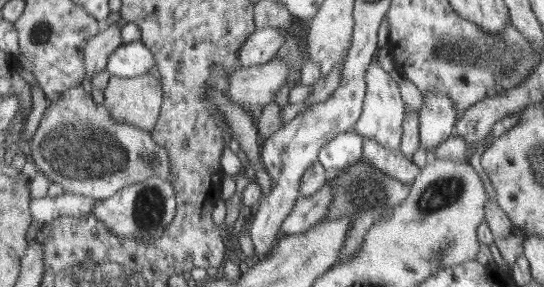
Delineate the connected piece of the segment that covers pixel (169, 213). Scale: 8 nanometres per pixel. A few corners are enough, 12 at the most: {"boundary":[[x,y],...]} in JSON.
{"boundary":[[154,176],[96,200],[119,237],[155,240],[175,219],[171,183]]}

